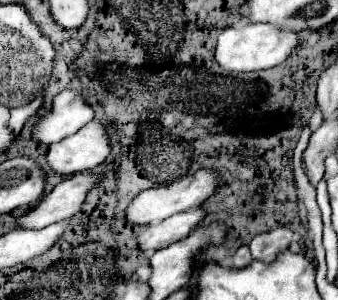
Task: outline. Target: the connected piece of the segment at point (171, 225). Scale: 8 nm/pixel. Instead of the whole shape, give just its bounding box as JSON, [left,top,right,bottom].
[138,208,206,252]

